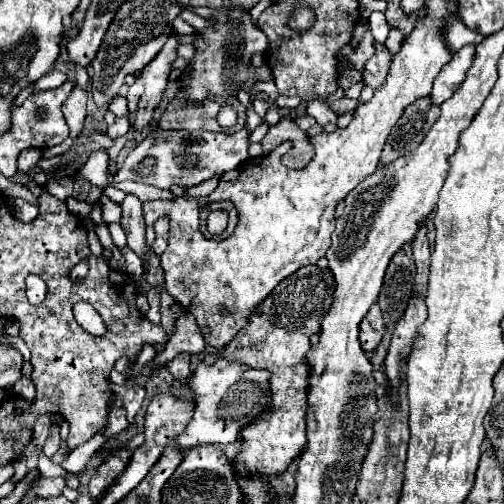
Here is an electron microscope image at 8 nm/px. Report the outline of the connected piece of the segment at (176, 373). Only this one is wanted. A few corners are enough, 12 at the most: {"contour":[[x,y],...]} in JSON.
{"contour":[[176,355],[166,363],[174,379],[190,379],[190,355]]}

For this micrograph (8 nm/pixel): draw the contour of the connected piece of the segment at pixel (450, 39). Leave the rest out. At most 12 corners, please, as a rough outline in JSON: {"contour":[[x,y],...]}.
{"contour":[[456,15],[444,25],[444,43],[452,53],[484,35],[470,31]]}

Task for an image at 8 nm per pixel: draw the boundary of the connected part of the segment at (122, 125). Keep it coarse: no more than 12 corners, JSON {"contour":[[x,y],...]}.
{"contour":[[116,117],[108,127],[108,135],[118,139],[130,129],[128,117]]}

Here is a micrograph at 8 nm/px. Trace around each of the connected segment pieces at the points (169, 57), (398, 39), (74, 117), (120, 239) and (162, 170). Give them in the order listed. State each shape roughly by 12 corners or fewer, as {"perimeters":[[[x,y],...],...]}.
{"perimeters":[[[170,35],[158,57],[128,87],[132,133],[150,125],[166,91],[178,41]],[[390,31],[386,49],[396,55],[402,47],[402,35]],[[76,85],[62,105],[70,137],[78,137],[86,117],[86,89]],[[119,223],[108,225],[117,247],[127,245],[127,236]],[[250,129],[150,133],[122,179],[196,187],[248,159]]]}

